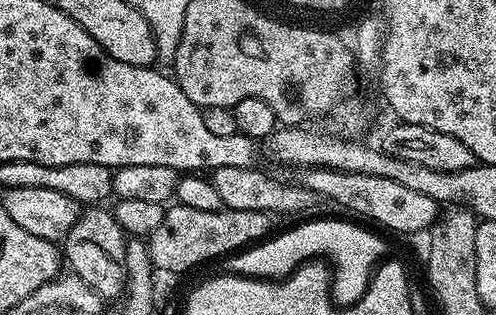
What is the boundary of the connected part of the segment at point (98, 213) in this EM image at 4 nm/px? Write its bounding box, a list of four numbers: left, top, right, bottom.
[61,207,129,299]

